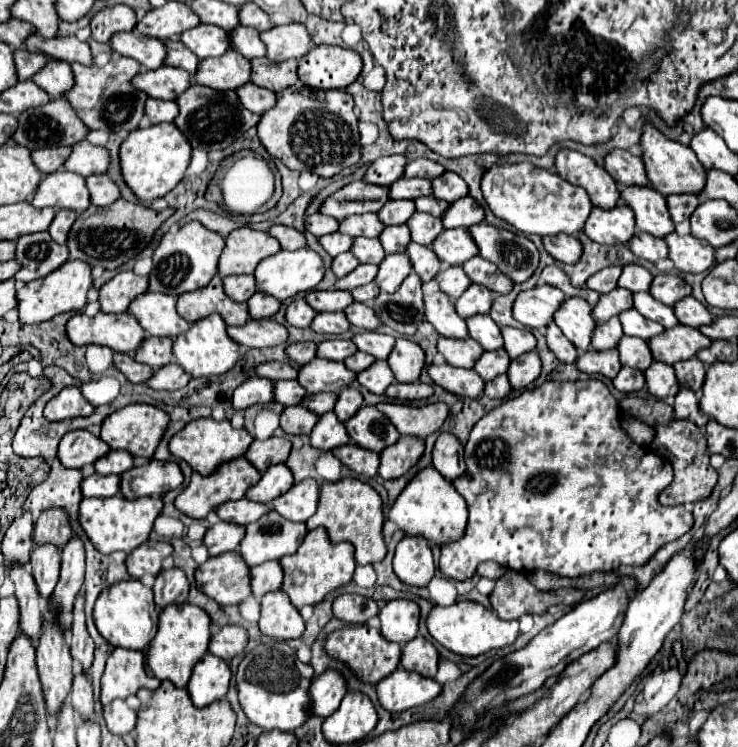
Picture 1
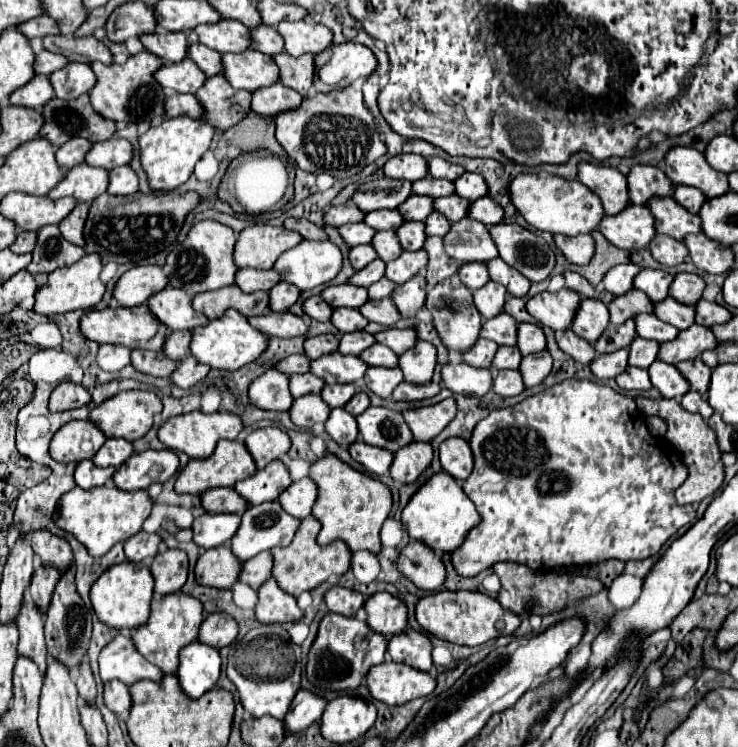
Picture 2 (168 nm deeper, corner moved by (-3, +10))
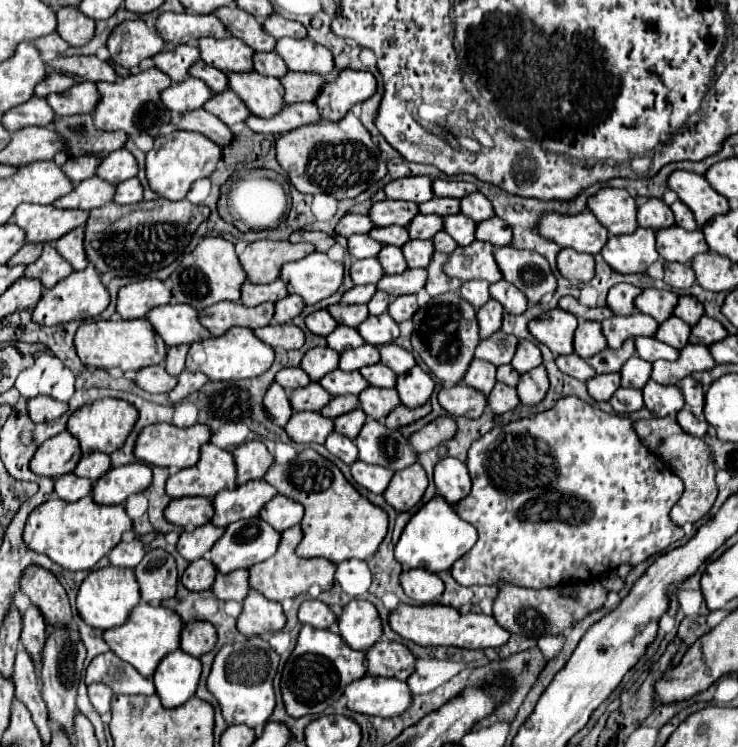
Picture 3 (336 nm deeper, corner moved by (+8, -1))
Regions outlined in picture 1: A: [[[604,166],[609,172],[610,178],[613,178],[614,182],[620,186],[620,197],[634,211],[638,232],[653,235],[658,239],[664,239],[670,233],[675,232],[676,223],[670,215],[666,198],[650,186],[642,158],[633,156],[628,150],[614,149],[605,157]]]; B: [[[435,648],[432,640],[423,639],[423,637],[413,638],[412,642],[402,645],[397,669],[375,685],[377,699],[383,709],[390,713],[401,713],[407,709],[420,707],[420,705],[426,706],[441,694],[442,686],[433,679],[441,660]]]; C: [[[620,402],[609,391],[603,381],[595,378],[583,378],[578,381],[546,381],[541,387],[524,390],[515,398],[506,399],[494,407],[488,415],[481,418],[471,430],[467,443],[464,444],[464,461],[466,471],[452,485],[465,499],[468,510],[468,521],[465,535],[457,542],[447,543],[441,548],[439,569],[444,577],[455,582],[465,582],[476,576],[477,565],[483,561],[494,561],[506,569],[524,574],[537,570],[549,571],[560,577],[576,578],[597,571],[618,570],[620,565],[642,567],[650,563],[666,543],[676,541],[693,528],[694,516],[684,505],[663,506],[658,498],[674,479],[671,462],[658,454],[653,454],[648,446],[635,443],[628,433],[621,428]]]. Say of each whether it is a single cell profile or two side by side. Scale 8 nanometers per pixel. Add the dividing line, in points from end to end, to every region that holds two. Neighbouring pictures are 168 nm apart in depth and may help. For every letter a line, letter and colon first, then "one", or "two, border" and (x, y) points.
A: two, border (649, 186), (633, 185), (621, 189)
B: two, border (399, 666), (416, 672), (432, 678)
C: one

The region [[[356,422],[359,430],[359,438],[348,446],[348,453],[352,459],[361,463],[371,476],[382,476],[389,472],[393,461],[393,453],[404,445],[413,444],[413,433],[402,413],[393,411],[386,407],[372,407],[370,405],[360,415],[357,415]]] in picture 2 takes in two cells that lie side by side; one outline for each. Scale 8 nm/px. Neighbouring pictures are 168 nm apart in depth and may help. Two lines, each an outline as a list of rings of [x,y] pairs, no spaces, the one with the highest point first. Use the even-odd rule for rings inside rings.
[[[370,405],[355,418],[359,436],[365,444],[386,449],[391,453],[404,445],[413,444],[413,433],[402,413],[398,411]]]
[[[360,437],[348,446],[348,453],[354,461],[361,463],[368,473],[375,477],[389,472],[394,457],[393,453],[386,449],[365,444]]]

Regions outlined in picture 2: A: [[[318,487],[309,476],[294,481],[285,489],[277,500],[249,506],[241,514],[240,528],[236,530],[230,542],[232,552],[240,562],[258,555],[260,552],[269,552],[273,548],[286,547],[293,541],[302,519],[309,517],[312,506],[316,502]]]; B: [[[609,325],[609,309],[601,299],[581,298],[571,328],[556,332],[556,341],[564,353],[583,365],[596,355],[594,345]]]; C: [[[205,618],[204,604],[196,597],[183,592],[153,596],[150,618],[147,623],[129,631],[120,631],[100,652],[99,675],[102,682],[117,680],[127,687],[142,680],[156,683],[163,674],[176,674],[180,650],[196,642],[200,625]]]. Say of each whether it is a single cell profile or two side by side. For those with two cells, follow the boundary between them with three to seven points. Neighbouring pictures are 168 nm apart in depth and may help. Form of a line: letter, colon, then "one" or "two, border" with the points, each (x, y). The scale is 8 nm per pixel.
A: two, border (277, 500), (287, 512), (300, 520)
B: two, border (571, 327), (579, 336), (593, 346)
C: two, border (128, 631), (135, 648), (163, 673)

